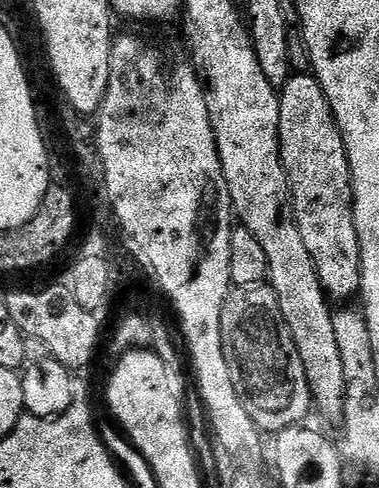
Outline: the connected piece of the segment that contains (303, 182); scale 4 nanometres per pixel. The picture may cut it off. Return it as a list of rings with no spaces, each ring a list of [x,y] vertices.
[[[312,74],[291,75],[280,90],[280,122],[278,123],[278,145],[282,151],[282,162],[286,166],[286,179],[290,182],[290,199],[294,220],[304,238],[304,247],[316,266],[322,288],[331,301],[346,302],[349,296],[357,297],[362,286],[362,251],[354,225],[354,186],[350,182],[350,163],[346,147],[330,109],[328,98],[320,82]]]

